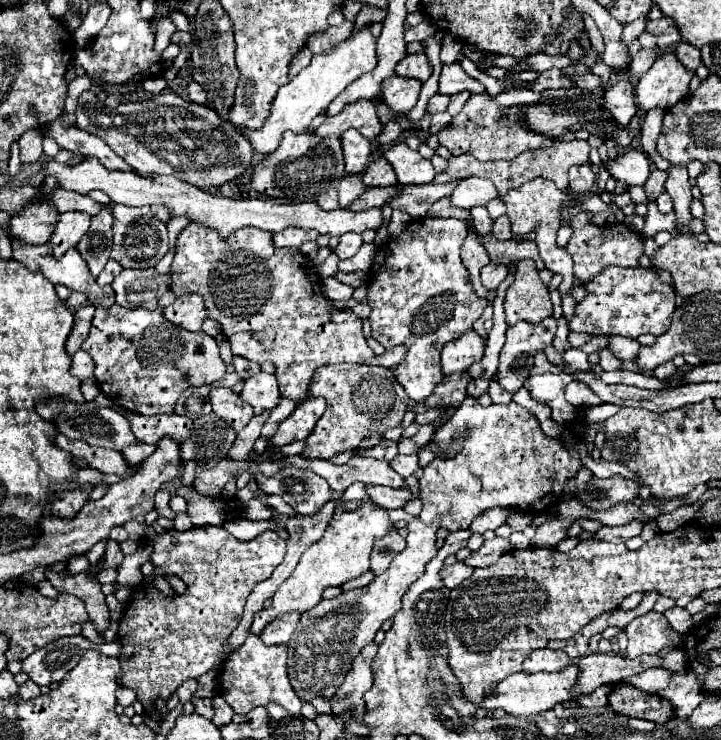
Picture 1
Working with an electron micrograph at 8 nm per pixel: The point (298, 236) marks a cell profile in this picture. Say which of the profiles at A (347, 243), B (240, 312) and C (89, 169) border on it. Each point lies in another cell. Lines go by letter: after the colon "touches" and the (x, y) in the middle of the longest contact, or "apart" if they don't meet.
A: apart
B: touches (279, 246)
C: touches (299, 227)

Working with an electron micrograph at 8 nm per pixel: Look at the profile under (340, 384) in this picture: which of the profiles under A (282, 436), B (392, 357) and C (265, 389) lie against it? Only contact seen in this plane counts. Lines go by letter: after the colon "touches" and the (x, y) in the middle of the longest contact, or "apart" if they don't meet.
A: touches (320, 417)
B: touches (377, 365)
C: apart

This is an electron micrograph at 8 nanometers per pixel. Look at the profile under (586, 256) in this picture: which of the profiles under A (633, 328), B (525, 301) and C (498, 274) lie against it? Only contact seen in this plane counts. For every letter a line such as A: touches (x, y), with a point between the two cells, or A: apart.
A: touches (609, 266)
B: apart
C: apart

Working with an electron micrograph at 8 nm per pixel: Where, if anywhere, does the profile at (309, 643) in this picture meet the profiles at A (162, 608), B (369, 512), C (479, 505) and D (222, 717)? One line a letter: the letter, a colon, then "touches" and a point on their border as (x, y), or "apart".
A: apart
B: touches (312, 607)
C: touches (432, 520)
D: apart

